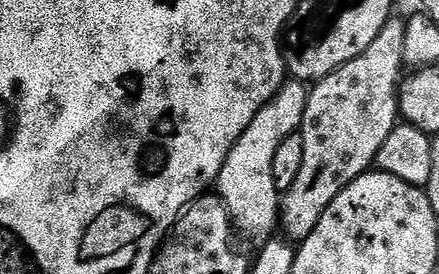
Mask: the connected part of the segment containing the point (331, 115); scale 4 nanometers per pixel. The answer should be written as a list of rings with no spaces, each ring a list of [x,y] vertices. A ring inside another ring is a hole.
[[[392,18],[369,42],[369,50],[353,58],[353,62],[345,62],[310,89],[301,129],[305,142],[301,171],[279,201],[277,228],[288,241],[309,238],[317,230],[321,214],[329,210],[329,202],[374,165],[377,150],[401,120],[399,90],[405,76],[404,54],[405,23]]]

